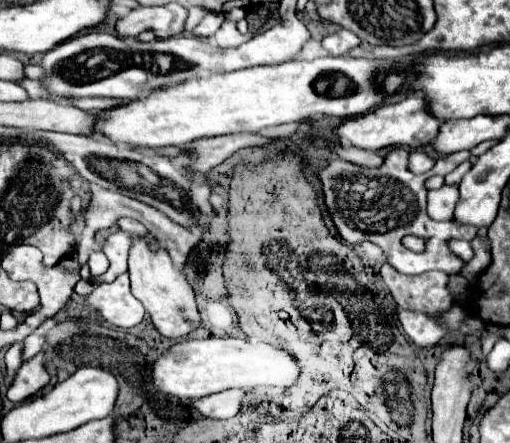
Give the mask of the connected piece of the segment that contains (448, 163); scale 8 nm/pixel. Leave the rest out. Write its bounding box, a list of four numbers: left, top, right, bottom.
[429,150,471,177]

